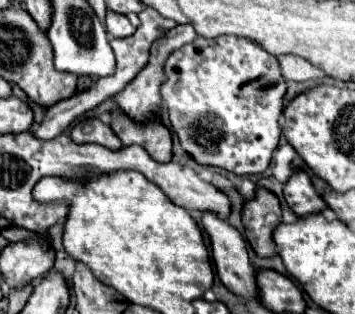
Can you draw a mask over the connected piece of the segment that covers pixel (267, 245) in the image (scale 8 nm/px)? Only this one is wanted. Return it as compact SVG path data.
M258 188L256 196L244 202L242 224L246 228L246 240L258 256L272 256L276 252L272 230L280 224L280 218L280 202L276 194L266 188Z

